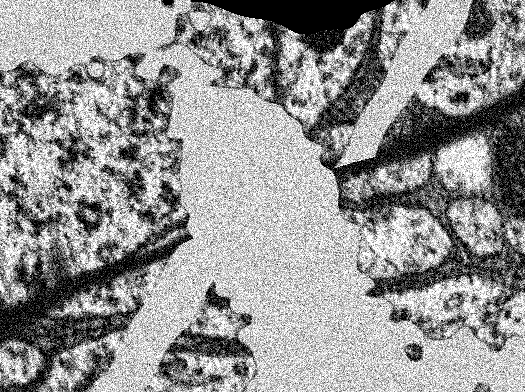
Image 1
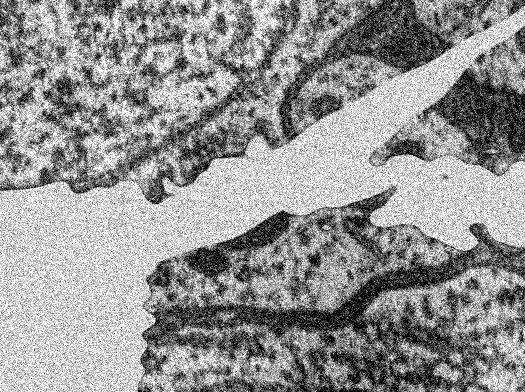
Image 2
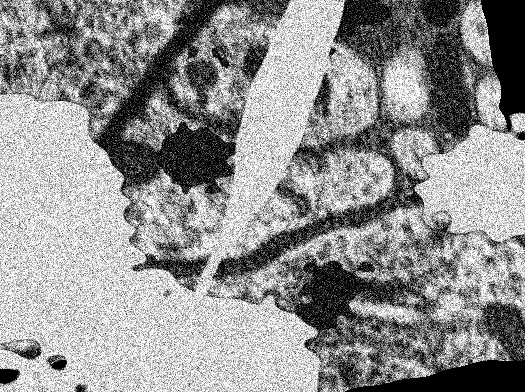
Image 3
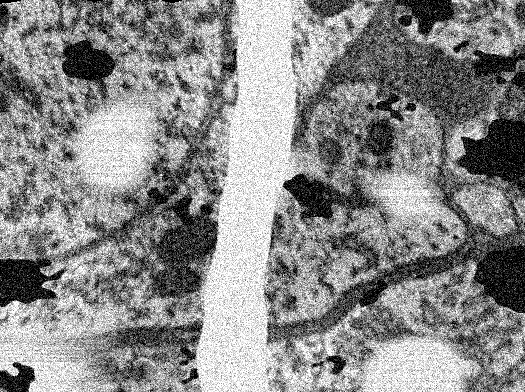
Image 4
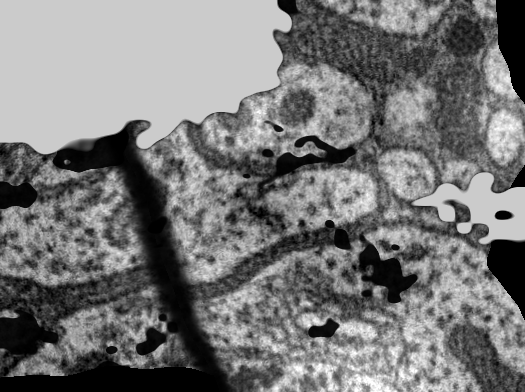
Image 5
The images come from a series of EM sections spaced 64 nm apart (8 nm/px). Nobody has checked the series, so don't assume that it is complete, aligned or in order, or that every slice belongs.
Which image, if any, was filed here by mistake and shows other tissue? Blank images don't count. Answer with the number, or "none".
none

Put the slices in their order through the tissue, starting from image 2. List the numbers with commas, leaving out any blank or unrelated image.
2, 5, 3, 4, 1

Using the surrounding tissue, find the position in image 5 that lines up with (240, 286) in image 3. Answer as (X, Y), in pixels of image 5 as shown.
(211, 308)

